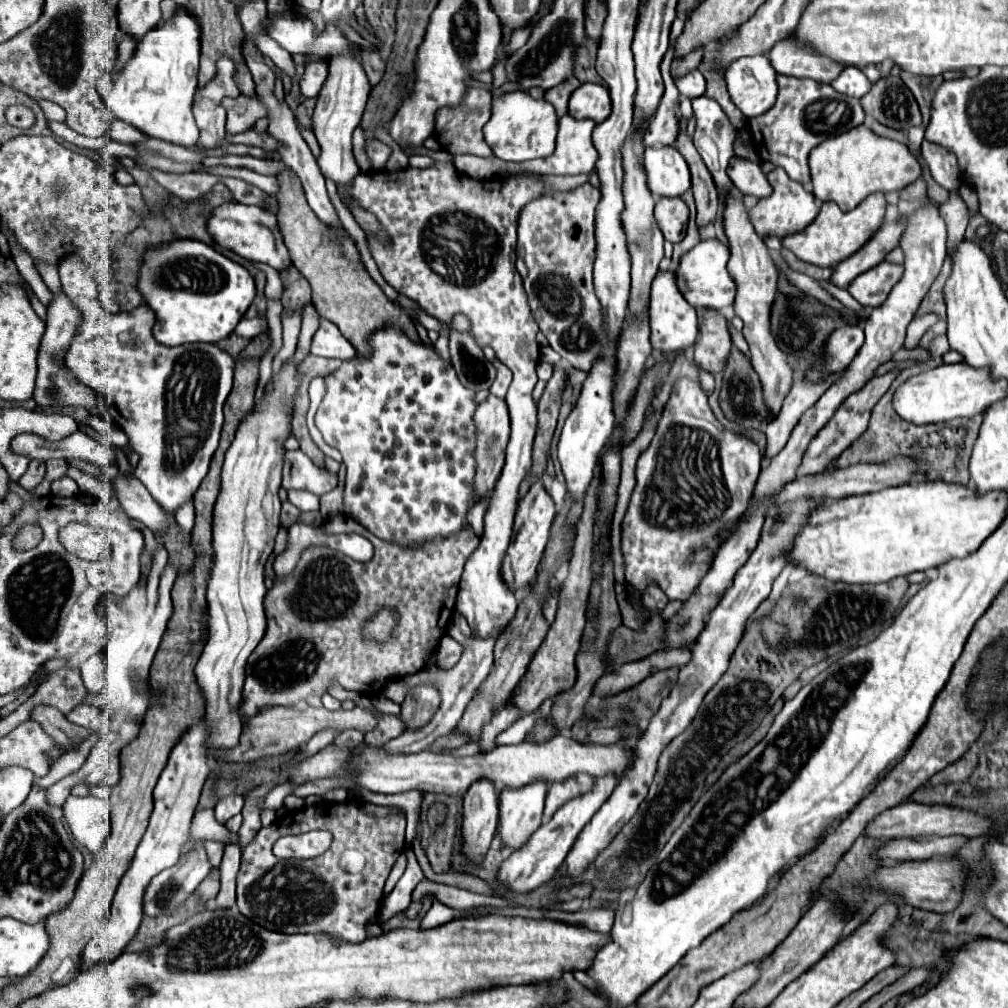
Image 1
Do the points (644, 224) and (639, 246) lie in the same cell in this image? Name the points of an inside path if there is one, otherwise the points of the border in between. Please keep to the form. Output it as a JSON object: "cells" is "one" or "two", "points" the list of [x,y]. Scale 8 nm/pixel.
{"cells":"one","points":[[646,236]]}

